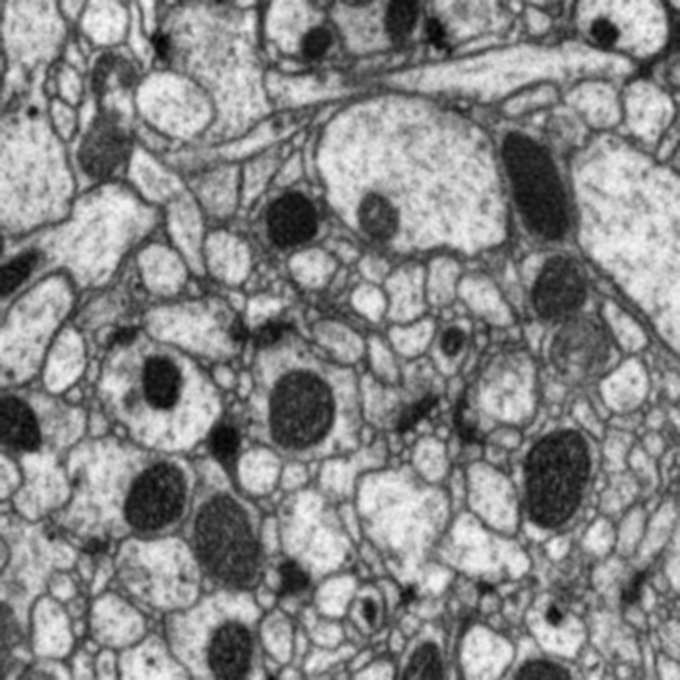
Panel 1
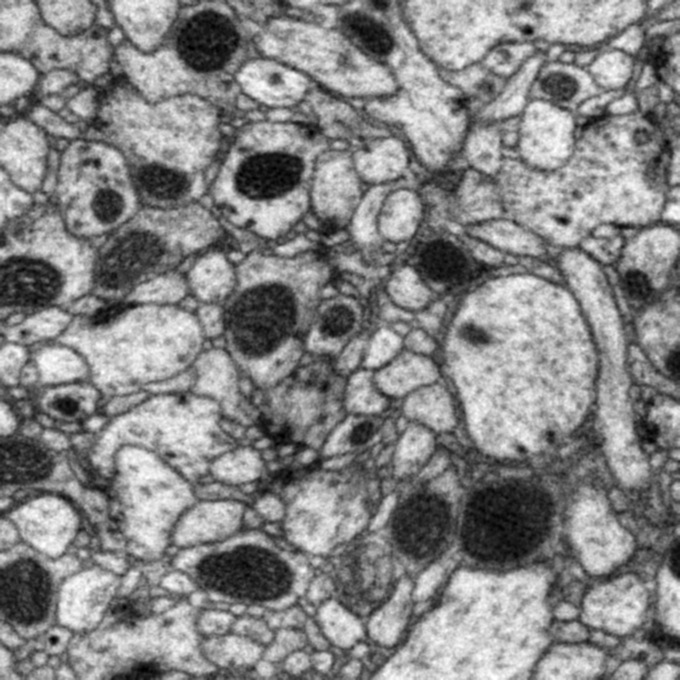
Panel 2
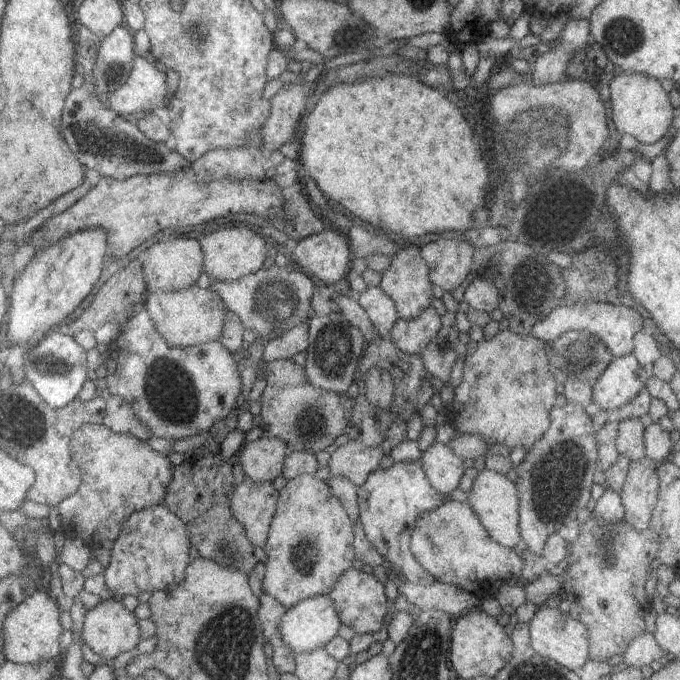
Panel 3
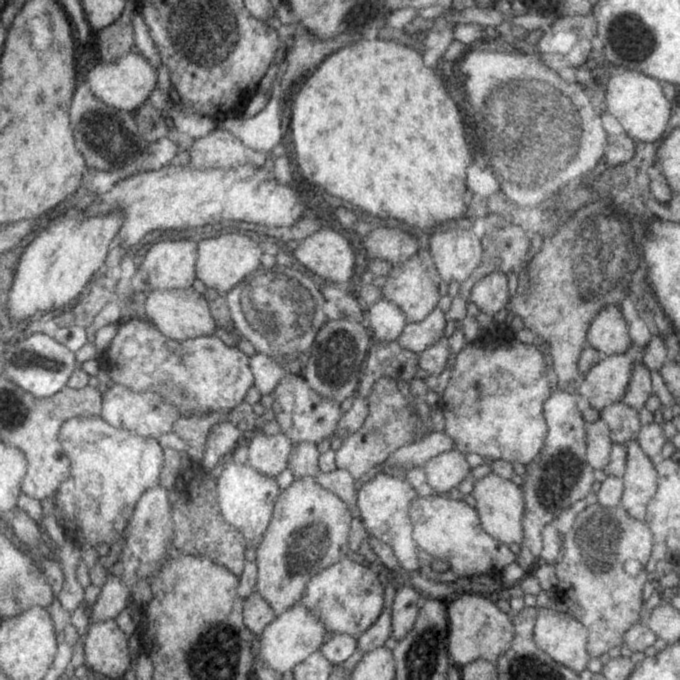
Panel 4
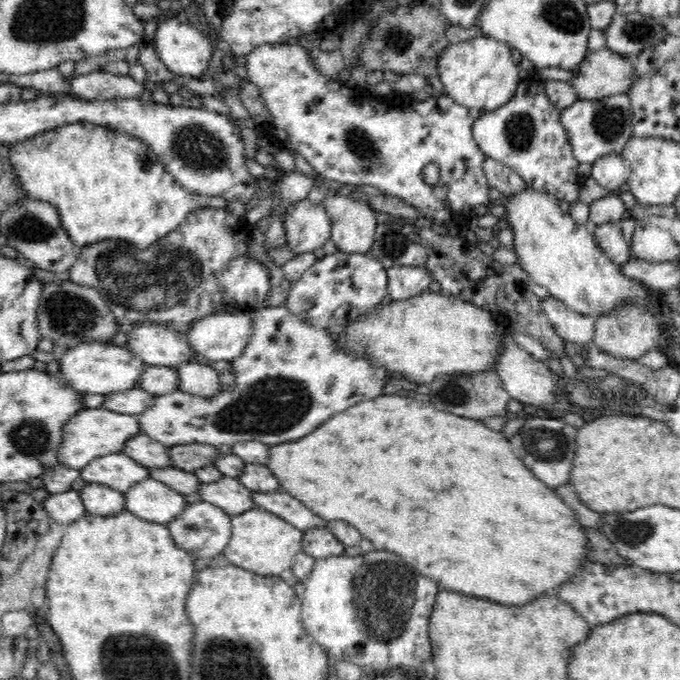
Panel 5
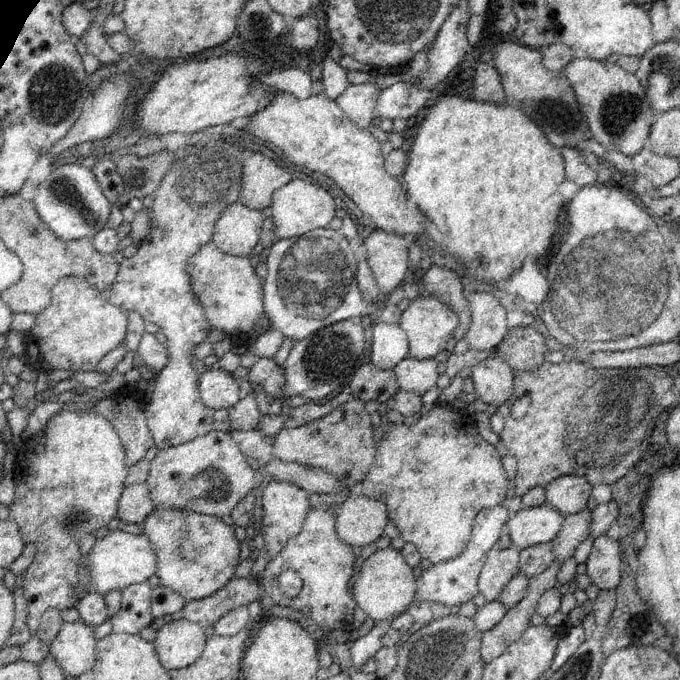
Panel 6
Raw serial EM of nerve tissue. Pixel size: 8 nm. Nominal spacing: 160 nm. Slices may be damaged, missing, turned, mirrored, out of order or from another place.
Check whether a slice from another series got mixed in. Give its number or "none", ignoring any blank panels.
5

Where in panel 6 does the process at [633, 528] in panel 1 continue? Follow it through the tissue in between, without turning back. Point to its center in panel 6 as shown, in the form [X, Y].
[495, 644]

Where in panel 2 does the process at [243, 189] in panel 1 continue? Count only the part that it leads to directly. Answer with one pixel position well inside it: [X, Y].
[502, 234]

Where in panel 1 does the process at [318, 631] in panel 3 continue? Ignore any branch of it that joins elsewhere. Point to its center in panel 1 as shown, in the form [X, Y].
[333, 596]

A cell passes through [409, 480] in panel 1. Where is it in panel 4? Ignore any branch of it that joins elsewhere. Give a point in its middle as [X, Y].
[383, 502]

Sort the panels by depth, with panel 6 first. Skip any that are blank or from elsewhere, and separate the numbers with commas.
6, 4, 3, 2, 1

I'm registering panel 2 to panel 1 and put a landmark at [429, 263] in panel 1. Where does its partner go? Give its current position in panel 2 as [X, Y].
[435, 388]

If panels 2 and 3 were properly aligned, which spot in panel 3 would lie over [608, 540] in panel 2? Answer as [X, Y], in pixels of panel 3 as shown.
[577, 105]

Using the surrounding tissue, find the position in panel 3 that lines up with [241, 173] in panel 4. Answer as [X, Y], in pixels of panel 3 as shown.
[244, 168]

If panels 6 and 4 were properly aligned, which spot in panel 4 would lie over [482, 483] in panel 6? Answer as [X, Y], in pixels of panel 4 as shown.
[534, 378]

